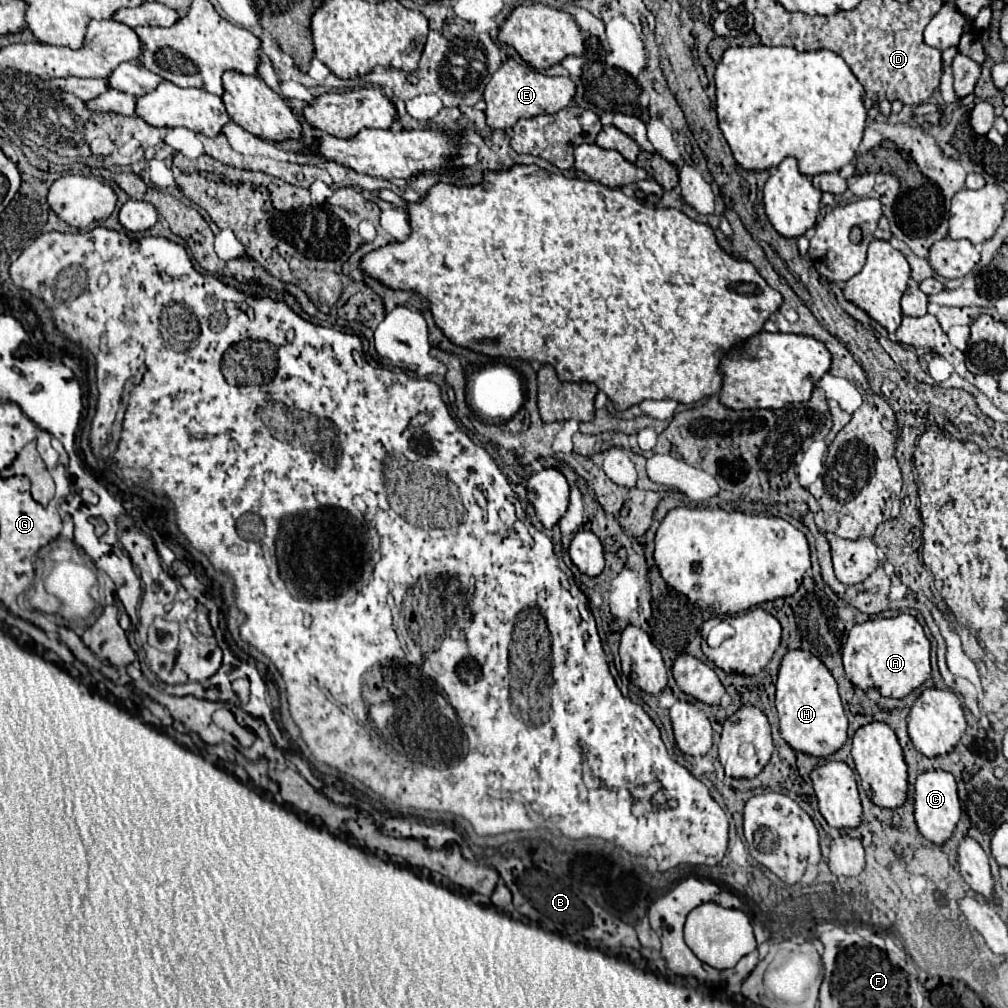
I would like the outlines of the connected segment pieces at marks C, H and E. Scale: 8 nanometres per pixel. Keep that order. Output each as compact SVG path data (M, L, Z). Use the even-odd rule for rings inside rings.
M925 771L919 773L915 783L915 821L925 839L935 845L943 845L953 835L961 817L961 803L957 797L957 785L947 771Z
M789 651L777 677L777 713L783 739L791 749L813 757L827 757L839 751L847 741L847 717L843 711L837 683L829 669L809 651Z
M513 59L505 61L491 77L491 81L485 87L483 101L487 105L487 125L491 129L503 129L509 131L513 123L517 123L521 117L537 117L545 113L557 113L559 109L567 107L575 95L575 83L569 77L549 77L533 67L519 65Z

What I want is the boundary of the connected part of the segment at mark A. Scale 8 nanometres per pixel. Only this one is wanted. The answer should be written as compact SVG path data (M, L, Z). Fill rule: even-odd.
M897 615L857 623L847 635L841 656L845 673L855 687L863 691L875 689L889 699L903 699L931 675L929 651L931 643L917 619L913 615Z

